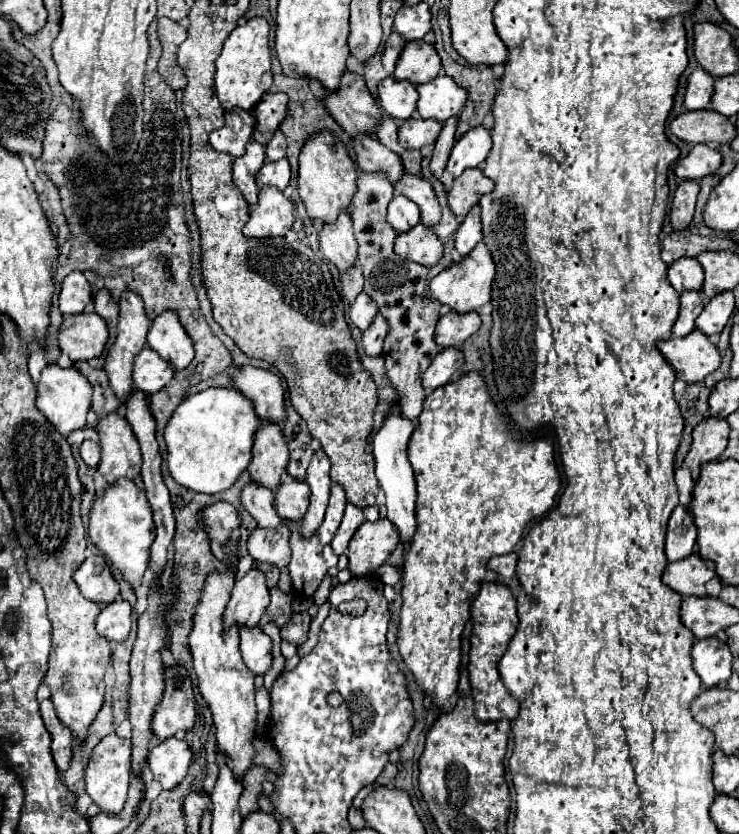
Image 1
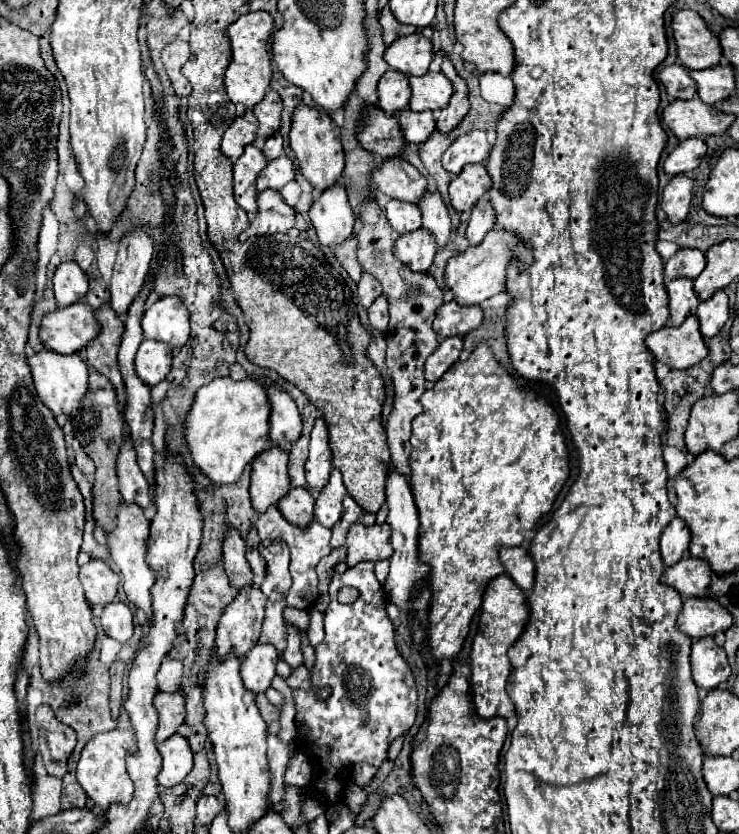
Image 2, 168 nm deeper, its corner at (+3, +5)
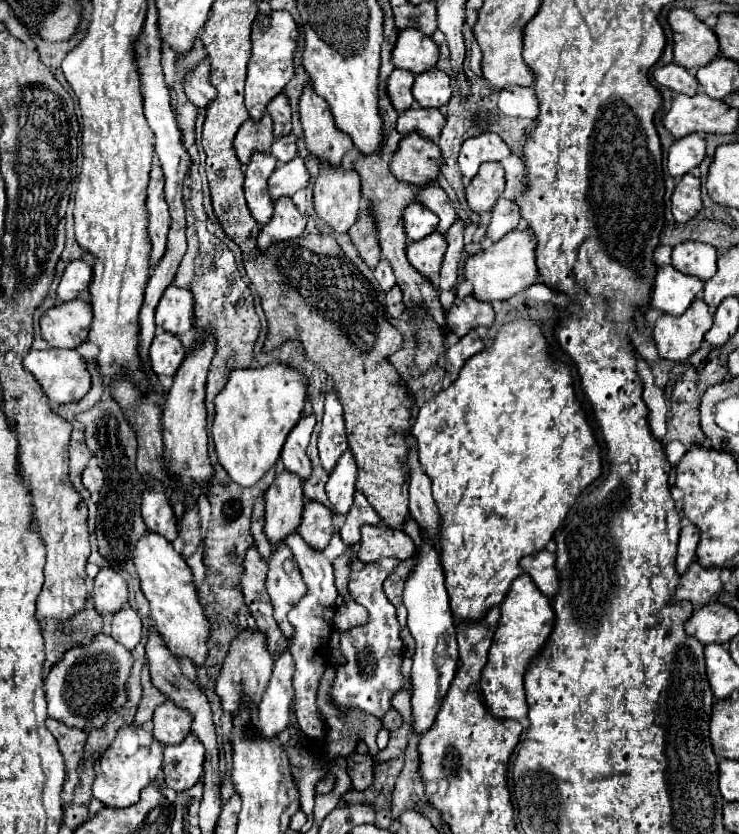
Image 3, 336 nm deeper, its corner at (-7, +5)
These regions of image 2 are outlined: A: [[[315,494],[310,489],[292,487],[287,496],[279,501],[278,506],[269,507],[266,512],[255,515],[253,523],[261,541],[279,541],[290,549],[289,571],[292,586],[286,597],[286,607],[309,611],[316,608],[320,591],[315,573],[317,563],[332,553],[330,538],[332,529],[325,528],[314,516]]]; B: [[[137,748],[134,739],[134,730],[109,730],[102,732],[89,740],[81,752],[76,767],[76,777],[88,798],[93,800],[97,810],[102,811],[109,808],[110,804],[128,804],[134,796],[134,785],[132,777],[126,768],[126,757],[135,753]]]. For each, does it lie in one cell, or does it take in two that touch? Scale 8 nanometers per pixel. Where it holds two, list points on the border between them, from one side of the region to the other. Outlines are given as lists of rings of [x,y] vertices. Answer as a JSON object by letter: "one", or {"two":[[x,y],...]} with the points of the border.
{"A":{"two":[[277,507],[278,511],[290,523],[303,528],[314,519]]},"B":"one"}

